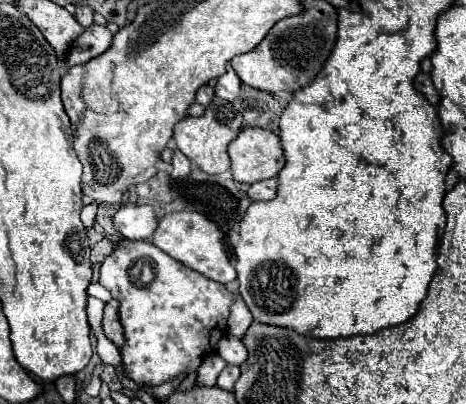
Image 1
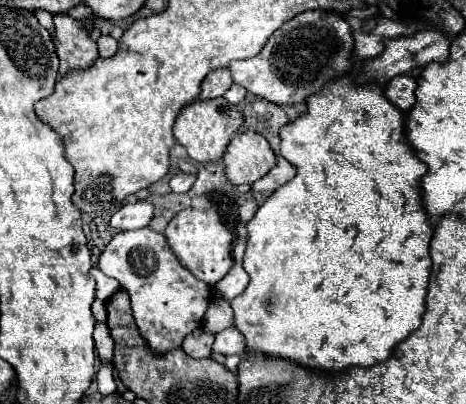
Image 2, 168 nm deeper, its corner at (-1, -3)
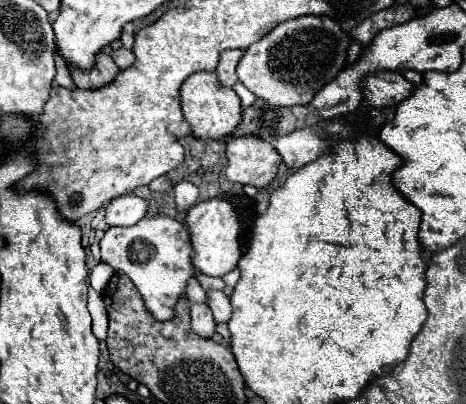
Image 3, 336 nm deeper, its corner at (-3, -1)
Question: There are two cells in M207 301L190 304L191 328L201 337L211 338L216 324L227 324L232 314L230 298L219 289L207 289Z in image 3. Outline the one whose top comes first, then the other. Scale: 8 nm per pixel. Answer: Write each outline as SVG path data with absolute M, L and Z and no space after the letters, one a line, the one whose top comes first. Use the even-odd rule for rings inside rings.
M207 289L207 301L216 324L227 324L232 314L230 298L219 289Z
M206 302L190 304L191 328L201 337L211 338L216 332L216 321Z

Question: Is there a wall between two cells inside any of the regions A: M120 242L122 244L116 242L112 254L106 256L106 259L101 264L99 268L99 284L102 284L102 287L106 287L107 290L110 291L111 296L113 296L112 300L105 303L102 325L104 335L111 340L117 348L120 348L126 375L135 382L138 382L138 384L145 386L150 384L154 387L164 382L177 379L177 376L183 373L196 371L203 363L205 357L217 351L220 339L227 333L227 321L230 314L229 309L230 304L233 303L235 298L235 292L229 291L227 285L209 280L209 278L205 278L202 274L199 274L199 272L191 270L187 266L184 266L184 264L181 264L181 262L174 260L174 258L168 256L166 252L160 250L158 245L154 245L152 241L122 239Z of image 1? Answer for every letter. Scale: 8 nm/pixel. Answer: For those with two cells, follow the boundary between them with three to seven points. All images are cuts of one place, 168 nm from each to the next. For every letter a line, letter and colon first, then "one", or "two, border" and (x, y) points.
A: two, border (113, 299), (118, 303), (118, 319), (125, 338), (119, 347)

